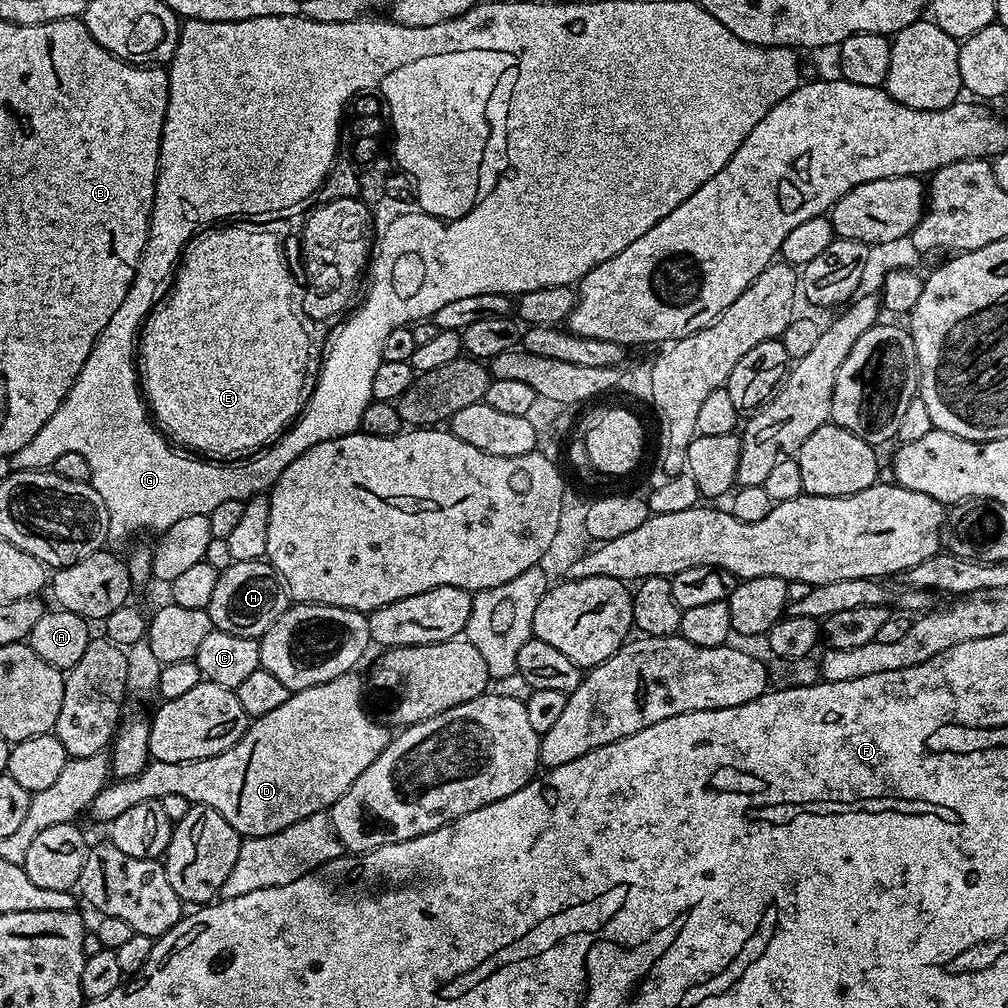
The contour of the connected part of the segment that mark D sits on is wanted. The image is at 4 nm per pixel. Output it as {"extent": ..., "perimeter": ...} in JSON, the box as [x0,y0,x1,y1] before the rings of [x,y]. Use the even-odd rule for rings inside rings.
{"extent":[88,671,390,838],"perimeter":[[[355,671],[347,672],[325,684],[293,691],[286,698],[286,702],[282,702],[282,706],[278,706],[278,710],[270,710],[270,714],[262,714],[255,717],[242,734],[240,741],[234,746],[230,746],[222,754],[211,756],[210,758],[202,758],[201,760],[191,760],[190,762],[152,760],[137,776],[109,782],[98,794],[98,798],[94,798],[94,802],[88,811],[89,815],[93,816],[101,826],[107,826],[111,824],[114,818],[118,818],[118,814],[124,813],[125,810],[130,810],[130,806],[138,806],[138,802],[146,802],[147,800],[160,801],[162,798],[166,798],[166,794],[179,794],[181,798],[186,798],[192,805],[201,804],[202,806],[210,806],[214,810],[218,810],[218,814],[222,814],[222,818],[226,818],[226,822],[230,822],[230,826],[234,826],[234,830],[240,833],[241,837],[247,838],[249,836],[269,836],[278,830],[286,830],[286,826],[294,826],[294,822],[302,822],[302,818],[310,818],[310,814],[318,814],[331,809],[333,802],[338,798],[342,798],[342,794],[346,794],[346,790],[350,790],[354,778],[358,778],[358,774],[362,774],[362,770],[366,770],[366,766],[370,766],[370,762],[374,762],[374,758],[378,758],[378,754],[382,754],[382,750],[388,745],[390,739],[389,729],[379,719],[376,719],[376,721],[368,717],[369,709],[366,707],[366,688],[362,683],[361,677],[359,680],[356,675]]]}

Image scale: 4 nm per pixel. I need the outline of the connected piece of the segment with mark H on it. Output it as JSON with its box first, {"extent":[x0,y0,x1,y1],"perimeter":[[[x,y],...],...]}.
{"extent":[206,559,290,638],"perimeter":[[[267,559],[232,560],[229,565],[221,571],[214,598],[210,598],[206,609],[212,627],[217,632],[259,638],[290,607],[288,589]]]}

